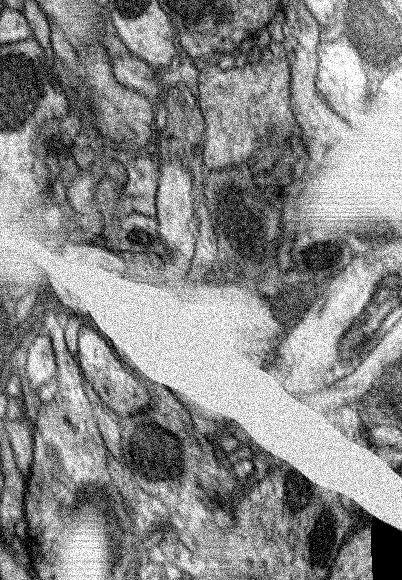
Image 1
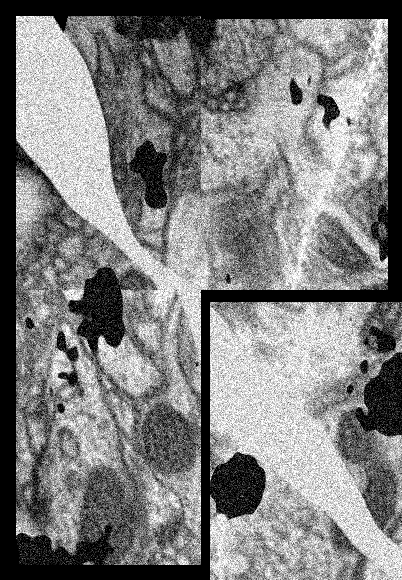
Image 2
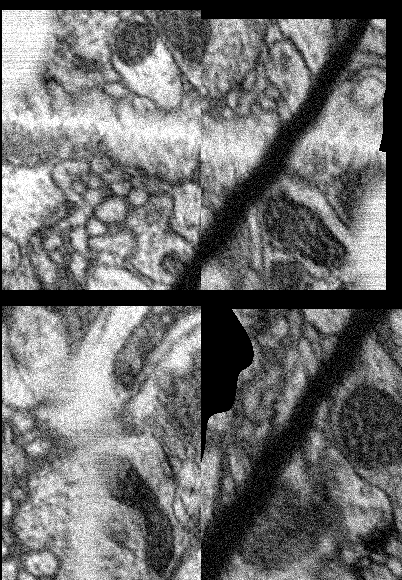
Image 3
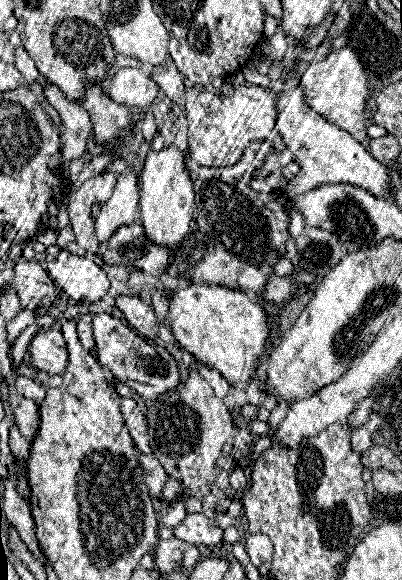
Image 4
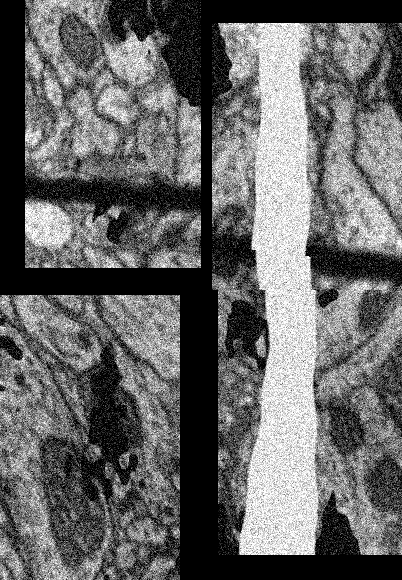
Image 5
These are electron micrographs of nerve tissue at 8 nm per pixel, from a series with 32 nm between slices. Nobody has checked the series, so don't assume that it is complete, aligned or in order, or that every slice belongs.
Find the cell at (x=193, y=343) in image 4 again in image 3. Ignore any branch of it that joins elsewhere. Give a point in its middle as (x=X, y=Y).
(x=30, y=353)

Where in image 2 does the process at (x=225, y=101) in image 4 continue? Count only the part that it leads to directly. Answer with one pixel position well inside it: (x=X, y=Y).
(x=237, y=147)

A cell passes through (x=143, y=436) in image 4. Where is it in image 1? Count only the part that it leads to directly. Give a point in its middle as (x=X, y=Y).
(x=110, y=431)

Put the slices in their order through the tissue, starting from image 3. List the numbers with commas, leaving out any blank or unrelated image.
3, 2, 1, 5, 4

